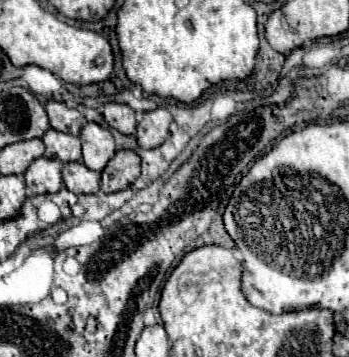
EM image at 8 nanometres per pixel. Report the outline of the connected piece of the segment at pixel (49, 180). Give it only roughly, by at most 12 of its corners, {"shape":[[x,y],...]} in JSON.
{"shape":[[41,157],[25,171],[27,195],[61,189],[61,161]]}

